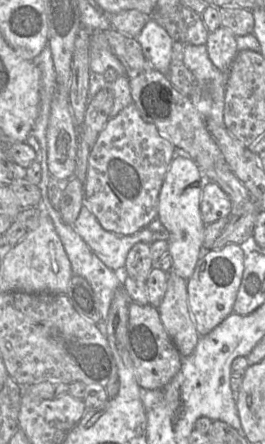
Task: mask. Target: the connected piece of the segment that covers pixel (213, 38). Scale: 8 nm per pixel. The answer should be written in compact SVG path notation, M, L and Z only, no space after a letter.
M223 26L209 32L206 47L210 60L222 72L229 70L239 51L236 36Z

